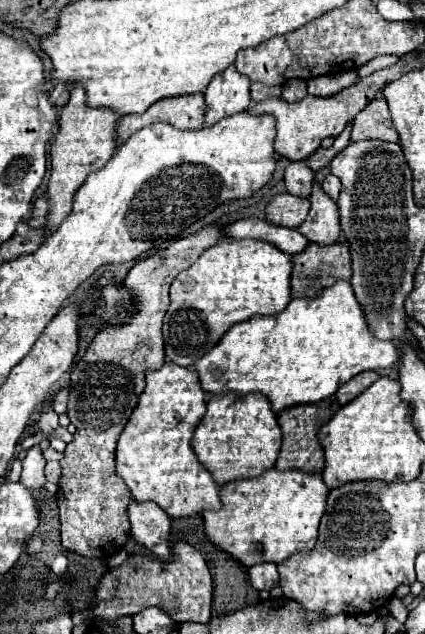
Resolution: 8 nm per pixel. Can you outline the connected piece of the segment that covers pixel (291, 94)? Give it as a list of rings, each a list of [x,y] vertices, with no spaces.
[[[289,80],[283,84],[283,100],[285,102],[299,102],[307,96],[305,80]]]

